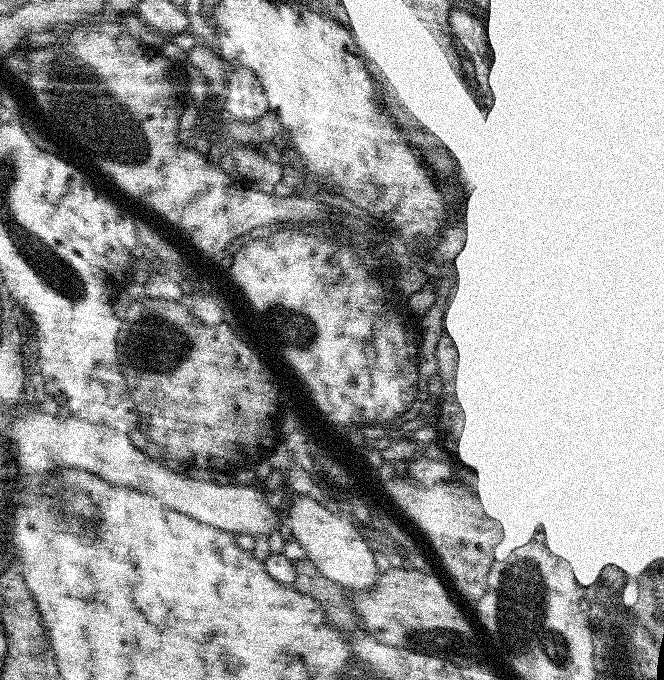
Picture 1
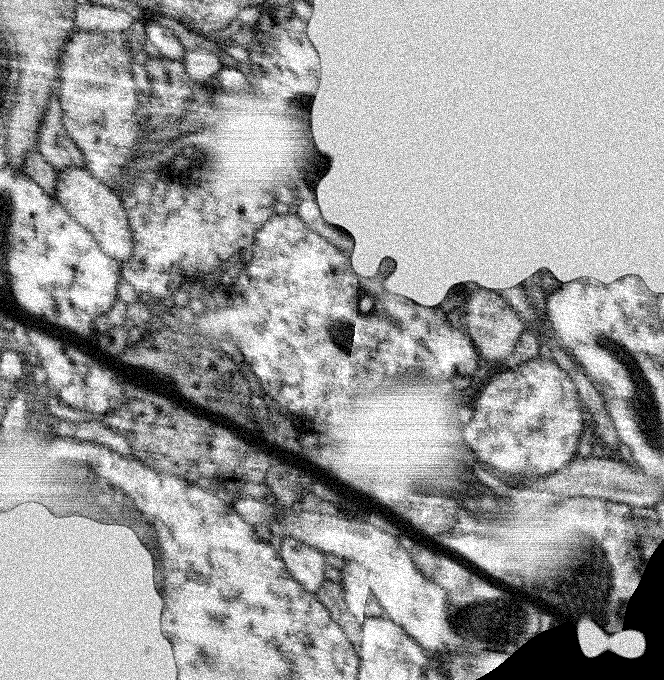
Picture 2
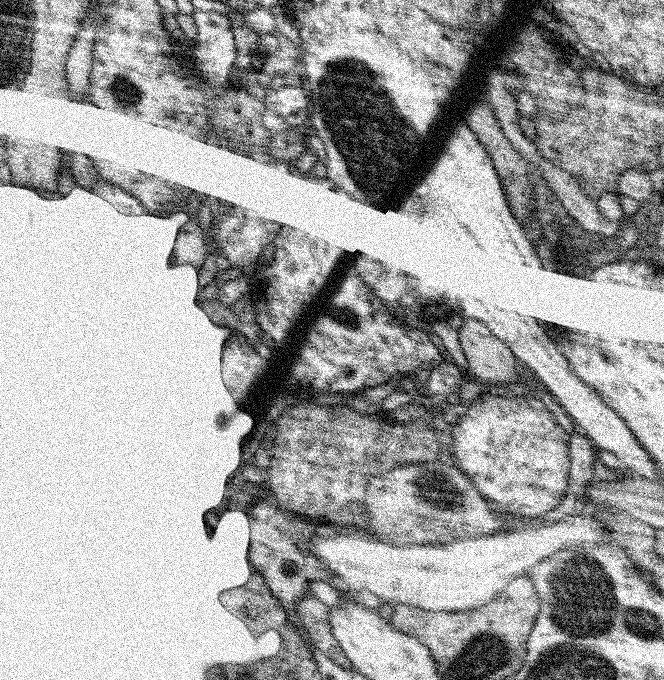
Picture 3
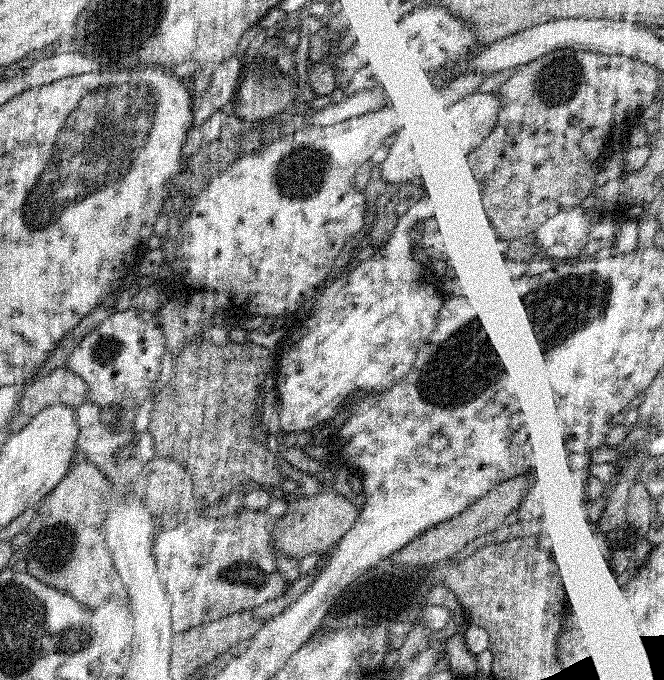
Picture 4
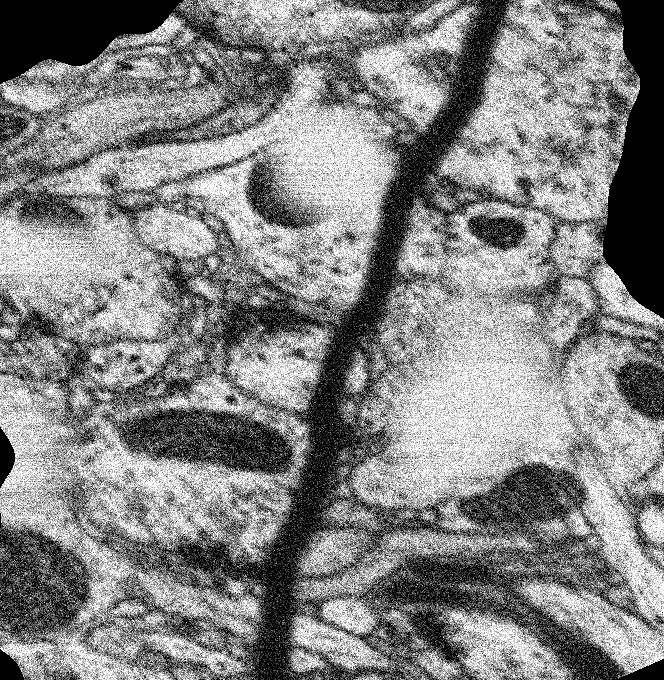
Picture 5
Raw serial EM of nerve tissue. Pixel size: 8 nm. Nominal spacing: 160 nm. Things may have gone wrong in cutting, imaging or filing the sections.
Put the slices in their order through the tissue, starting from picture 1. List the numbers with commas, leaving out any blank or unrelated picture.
1, 2, 3, 4, 5

